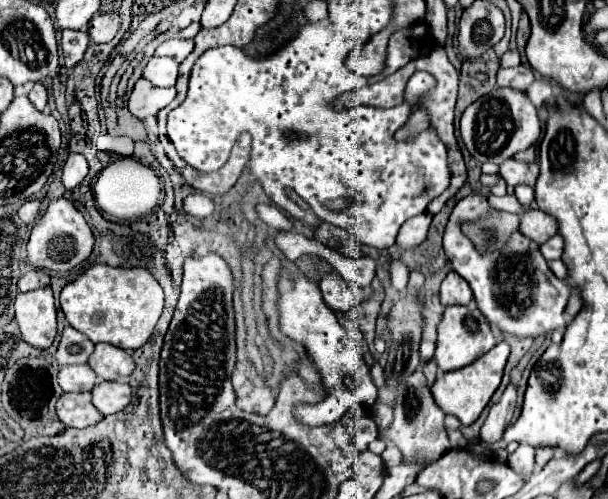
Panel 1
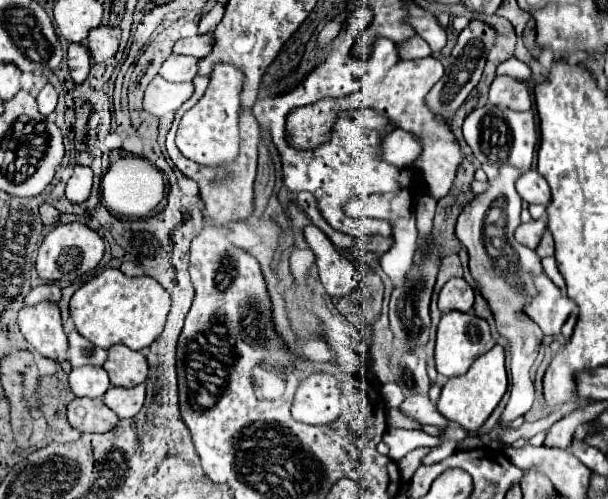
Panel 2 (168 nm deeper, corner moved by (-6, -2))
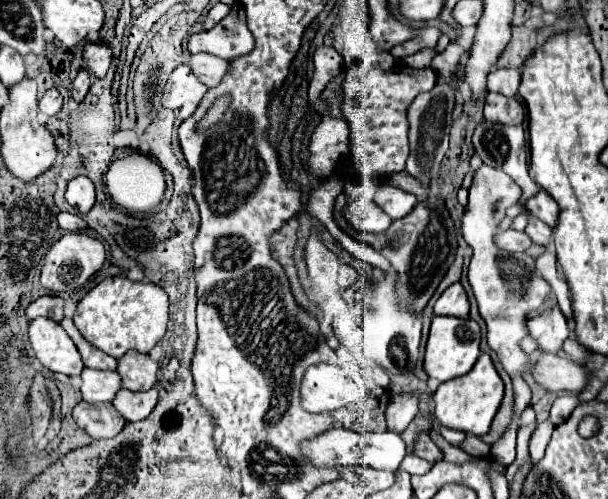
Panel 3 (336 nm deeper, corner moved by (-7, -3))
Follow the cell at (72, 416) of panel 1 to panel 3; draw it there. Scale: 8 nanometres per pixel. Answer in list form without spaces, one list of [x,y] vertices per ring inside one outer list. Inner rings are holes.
[[[80,401],[74,407],[74,419],[80,429],[84,429],[92,439],[114,437],[126,425],[126,419],[118,415],[112,403],[86,403]]]

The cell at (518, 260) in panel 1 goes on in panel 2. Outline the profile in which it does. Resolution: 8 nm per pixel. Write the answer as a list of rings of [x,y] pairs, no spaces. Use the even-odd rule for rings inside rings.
[[[545,274],[535,278],[535,286],[541,290],[539,296],[527,306],[527,316],[533,318],[543,334],[559,336],[561,326],[573,312],[575,304],[565,296]]]

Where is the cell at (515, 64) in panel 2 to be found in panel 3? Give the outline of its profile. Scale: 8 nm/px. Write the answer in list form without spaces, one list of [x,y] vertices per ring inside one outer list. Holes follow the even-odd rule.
[[[494,69],[488,75],[488,91],[498,91],[506,97],[514,97],[518,93],[522,79],[520,69]]]

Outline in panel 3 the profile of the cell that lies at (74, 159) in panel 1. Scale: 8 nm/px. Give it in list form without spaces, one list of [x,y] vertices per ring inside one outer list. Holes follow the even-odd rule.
[[[74,177],[68,181],[66,201],[80,213],[88,213],[94,207],[94,183],[88,177]]]

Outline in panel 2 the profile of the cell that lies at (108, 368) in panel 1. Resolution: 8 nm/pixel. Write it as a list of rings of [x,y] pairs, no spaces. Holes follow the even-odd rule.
[[[117,344],[109,350],[109,358],[103,368],[115,386],[133,388],[147,378],[147,358],[141,352],[133,352],[125,344]]]

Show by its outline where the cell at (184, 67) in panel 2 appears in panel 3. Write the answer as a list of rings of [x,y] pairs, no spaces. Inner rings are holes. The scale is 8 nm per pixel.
[[[196,53],[190,55],[190,59],[186,61],[186,65],[190,67],[190,71],[206,85],[206,87],[216,87],[222,79],[222,75],[228,69],[228,61],[208,55],[208,53]]]

